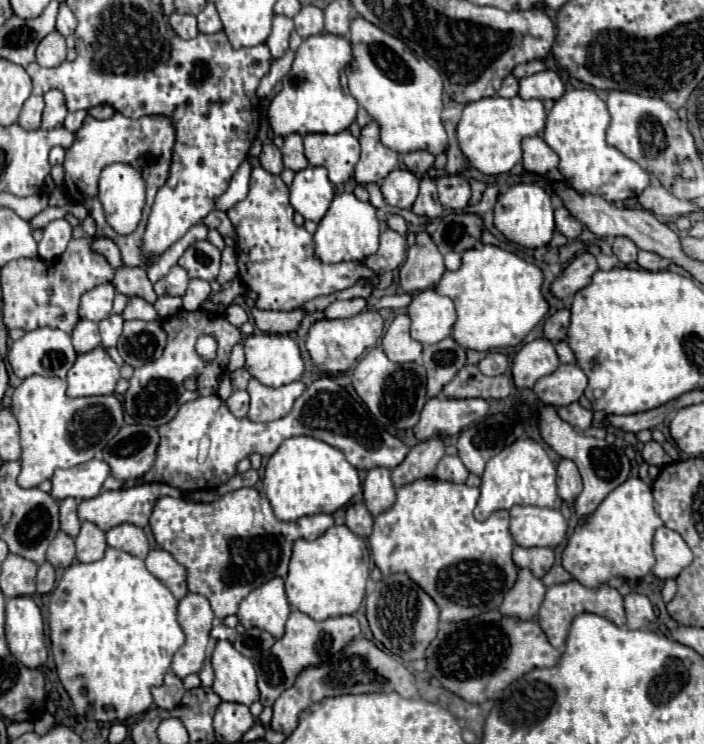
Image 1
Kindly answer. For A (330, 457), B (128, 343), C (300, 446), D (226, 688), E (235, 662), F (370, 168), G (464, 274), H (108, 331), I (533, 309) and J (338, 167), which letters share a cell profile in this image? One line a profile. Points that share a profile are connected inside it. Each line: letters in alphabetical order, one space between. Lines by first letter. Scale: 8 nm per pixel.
A C
B
D E
F
G I
H
J

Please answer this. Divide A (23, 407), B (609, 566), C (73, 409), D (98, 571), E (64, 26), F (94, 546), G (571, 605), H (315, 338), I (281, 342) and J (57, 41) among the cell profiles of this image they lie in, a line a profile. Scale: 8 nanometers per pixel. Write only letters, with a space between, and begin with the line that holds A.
A C
B
D
E
F
G
H
I
J

